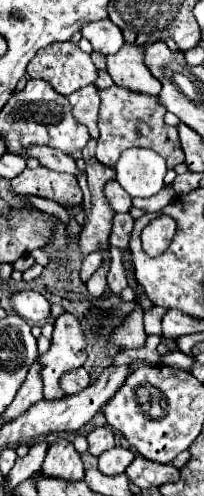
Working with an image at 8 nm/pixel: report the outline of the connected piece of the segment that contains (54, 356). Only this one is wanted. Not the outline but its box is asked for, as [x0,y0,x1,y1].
[40,314,86,400]

